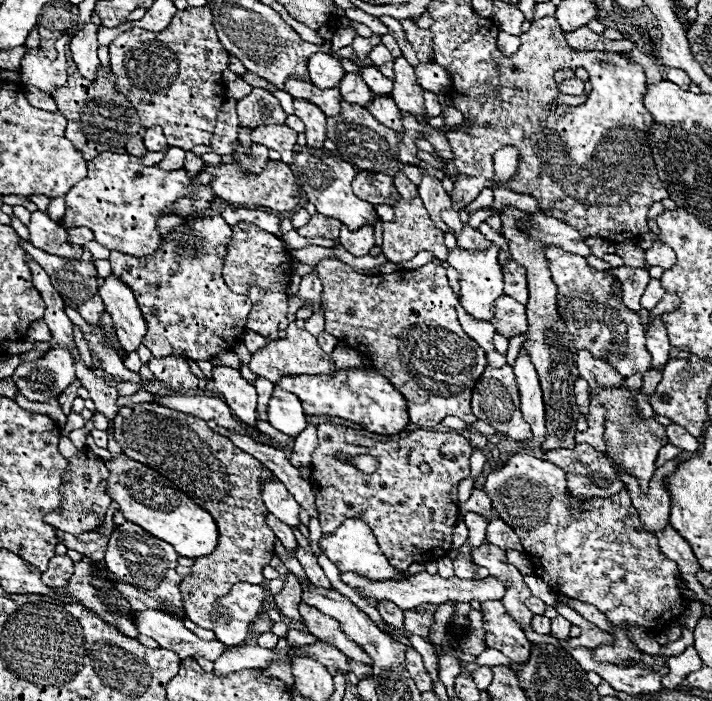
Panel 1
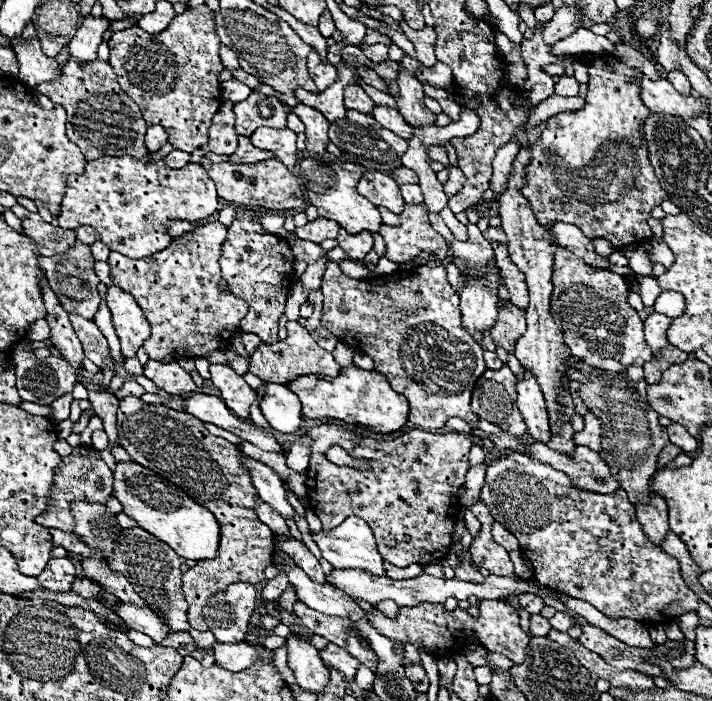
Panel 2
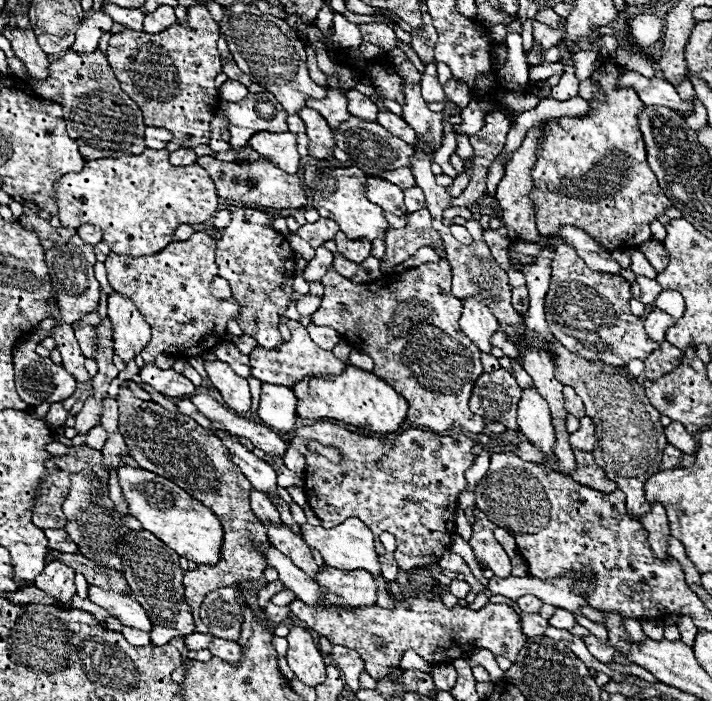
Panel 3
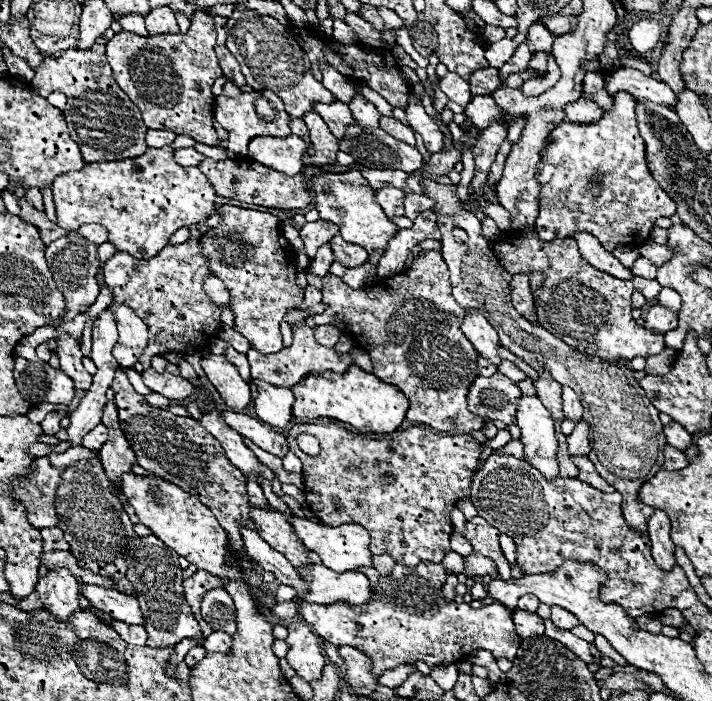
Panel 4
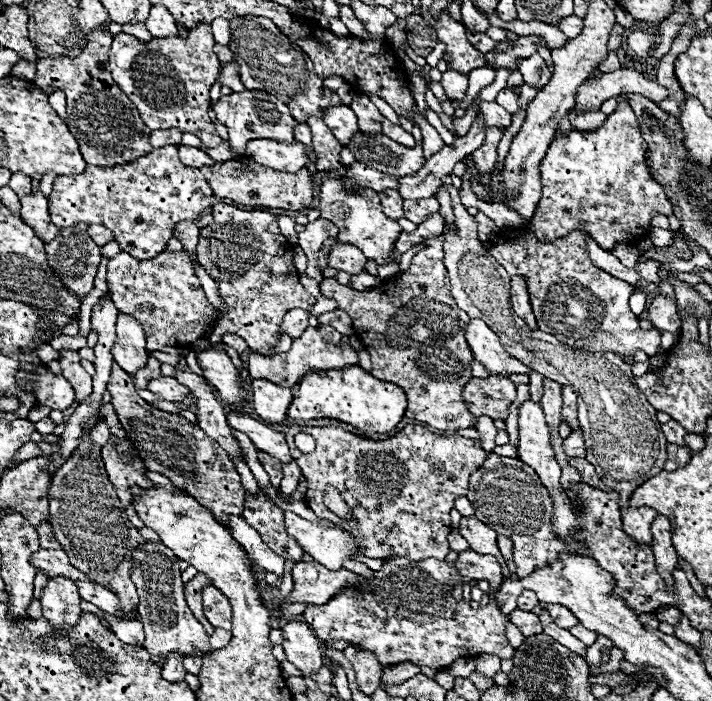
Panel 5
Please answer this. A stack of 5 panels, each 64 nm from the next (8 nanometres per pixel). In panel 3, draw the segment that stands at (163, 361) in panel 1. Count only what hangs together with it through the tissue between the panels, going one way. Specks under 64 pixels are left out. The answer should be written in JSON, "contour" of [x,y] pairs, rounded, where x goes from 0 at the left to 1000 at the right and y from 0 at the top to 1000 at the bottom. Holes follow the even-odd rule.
{"contour":[[[205,519],[197,528],[197,539],[239,568],[258,568],[275,556],[275,551],[258,534],[247,531],[244,525],[225,528],[219,519]]]}

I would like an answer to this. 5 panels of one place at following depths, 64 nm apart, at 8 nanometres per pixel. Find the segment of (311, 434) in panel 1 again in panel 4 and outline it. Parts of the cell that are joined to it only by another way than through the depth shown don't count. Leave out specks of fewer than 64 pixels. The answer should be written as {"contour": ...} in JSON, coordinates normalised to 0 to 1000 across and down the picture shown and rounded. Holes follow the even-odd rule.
{"contour":[[[407,642],[399,653],[396,653],[396,659],[399,659],[399,668],[404,670],[404,673],[416,673],[416,676],[421,676],[424,673],[424,662],[421,662],[421,653]]]}

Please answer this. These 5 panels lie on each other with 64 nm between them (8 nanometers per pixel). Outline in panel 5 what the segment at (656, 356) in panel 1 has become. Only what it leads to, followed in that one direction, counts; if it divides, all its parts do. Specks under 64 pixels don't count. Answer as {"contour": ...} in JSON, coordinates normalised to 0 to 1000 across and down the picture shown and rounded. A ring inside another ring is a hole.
{"contour":[[[921,422],[910,439],[910,456],[919,462],[919,468],[935,474],[949,474],[958,465],[958,456],[952,454],[952,439],[944,425]]]}

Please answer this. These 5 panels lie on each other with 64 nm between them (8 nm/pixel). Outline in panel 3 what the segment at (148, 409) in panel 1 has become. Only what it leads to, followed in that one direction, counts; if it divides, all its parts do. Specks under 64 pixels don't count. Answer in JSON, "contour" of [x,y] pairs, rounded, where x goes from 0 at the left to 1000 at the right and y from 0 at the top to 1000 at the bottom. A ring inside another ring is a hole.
{"contour":[[[171,548],[166,559],[166,588],[169,588],[169,619],[174,622],[183,650],[194,659],[197,668],[219,673],[253,696],[258,696],[270,710],[281,713],[292,722],[315,753],[312,793],[303,805],[281,805],[275,813],[258,819],[261,859],[272,879],[275,902],[292,904],[292,893],[281,882],[281,862],[292,845],[301,839],[317,839],[323,833],[365,827],[371,810],[376,807],[371,799],[371,782],[379,782],[374,753],[351,728],[351,702],[354,690],[348,682],[326,662],[326,650],[315,631],[298,616],[287,613],[275,599],[261,591],[236,588],[219,573],[205,573],[188,568],[177,548]]]}

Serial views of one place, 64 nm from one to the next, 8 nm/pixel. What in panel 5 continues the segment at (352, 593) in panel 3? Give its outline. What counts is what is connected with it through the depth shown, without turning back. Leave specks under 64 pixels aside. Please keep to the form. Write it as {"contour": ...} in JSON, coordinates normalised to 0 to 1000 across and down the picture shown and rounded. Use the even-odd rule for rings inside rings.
{"contour":[[[421,802],[410,810],[413,842],[399,856],[399,862],[427,859],[427,862],[458,862],[466,850],[478,847],[486,839],[508,836],[508,822],[492,813],[466,816],[444,802]]]}

